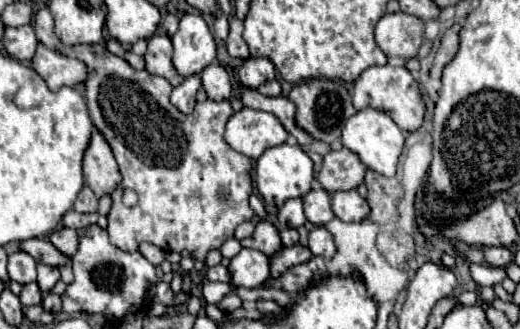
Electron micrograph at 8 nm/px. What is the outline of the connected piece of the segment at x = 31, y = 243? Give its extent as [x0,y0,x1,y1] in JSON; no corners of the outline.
[19,238,67,266]

